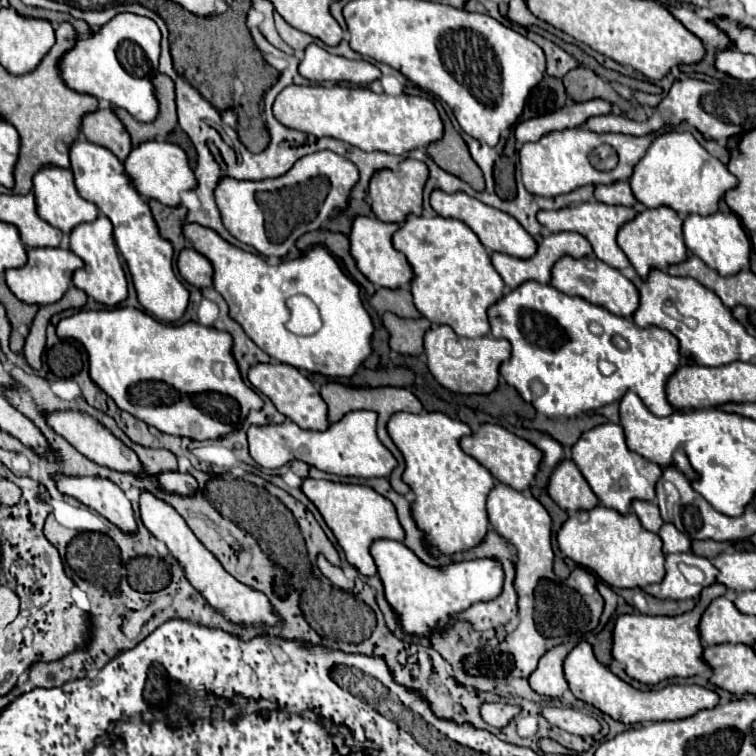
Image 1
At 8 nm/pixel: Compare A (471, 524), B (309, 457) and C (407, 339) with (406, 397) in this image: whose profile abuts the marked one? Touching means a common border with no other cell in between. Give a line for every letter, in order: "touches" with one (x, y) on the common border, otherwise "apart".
A: touches (391, 417)
B: touches (376, 424)
C: apart

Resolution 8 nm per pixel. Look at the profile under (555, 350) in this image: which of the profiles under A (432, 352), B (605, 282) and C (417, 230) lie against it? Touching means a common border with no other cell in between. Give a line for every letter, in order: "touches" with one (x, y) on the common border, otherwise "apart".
A: touches (510, 351)
B: touches (588, 301)
C: touches (489, 307)

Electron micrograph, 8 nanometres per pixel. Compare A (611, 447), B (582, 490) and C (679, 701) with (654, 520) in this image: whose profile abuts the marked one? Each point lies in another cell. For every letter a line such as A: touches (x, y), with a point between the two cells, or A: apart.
A: touches (640, 499)
B: apart
C: apart

